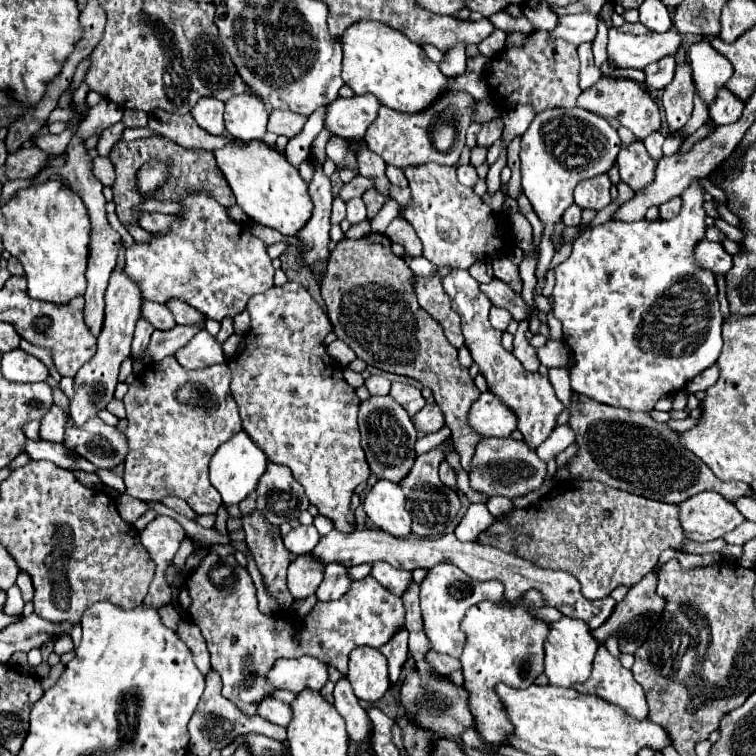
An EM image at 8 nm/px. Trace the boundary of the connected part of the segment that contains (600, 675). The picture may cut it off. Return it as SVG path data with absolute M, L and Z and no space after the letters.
M600 645L596 651L592 675L588 681L574 685L574 689L580 693L594 693L610 703L620 705L634 719L648 717L644 689L634 681L630 669L624 669L618 657L610 655L604 645Z

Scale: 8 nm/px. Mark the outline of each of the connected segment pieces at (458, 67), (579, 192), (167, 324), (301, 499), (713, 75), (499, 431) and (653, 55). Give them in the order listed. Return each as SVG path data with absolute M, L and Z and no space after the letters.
M456 45L456 49L450 49L444 53L444 61L440 63L440 71L446 77L456 77L466 71L466 55L464 55L466 45Z
M600 175L588 181L582 181L574 191L574 203L580 209L600 211L610 203L610 179L608 175Z
M144 301L144 303L142 303L142 313L144 313L144 317L146 317L156 329L168 331L168 329L176 327L176 321L174 321L172 313L168 313L168 307L166 307L166 305L152 303L152 301Z
M270 463L256 487L256 507L266 515L272 525L298 523L298 515L308 509L310 501L302 485L292 477L290 469Z
M708 41L694 43L690 47L688 61L692 67L696 91L704 99L706 107L710 107L712 99L716 99L716 93L726 85L734 69L728 63L728 59L716 53L716 49Z
M492 391L480 395L470 409L468 421L472 429L484 437L510 437L510 433L516 429L516 413L496 399Z
M624 23L608 31L608 59L614 61L616 69L642 69L666 55L676 55L682 45L682 35L674 29L656 33L646 29L642 23Z

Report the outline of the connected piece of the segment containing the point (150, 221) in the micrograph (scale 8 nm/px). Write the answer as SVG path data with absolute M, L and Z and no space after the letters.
M140 213L138 225L146 231L152 233L162 233L172 225L172 215L162 215L162 213Z

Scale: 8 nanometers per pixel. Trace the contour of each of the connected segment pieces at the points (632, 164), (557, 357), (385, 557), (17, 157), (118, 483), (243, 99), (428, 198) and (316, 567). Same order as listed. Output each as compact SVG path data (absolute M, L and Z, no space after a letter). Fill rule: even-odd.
M636 139L630 145L620 147L616 165L620 169L620 179L628 183L634 191L640 191L654 181L656 161L648 155L640 139Z
M548 341L544 347L536 349L536 357L546 367L572 367L572 355L564 341Z
M356 529L352 533L340 533L332 531L326 537L320 539L320 543L314 549L314 557L322 559L324 563L338 561L346 567L360 565L360 563L376 563L376 561L386 561L392 567L414 571L418 567L422 569L432 569L438 563L454 563L458 569L462 569L466 575L470 575L476 581L488 581L488 579L498 579L506 587L506 601L510 605L520 605L520 597L528 589L536 589L544 593L544 605L556 607L562 615L572 617L572 619L582 619L590 625L590 629L598 629L610 615L612 609L616 607L616 601L612 597L604 599L586 599L580 591L580 583L574 575L566 571L552 571L552 569L542 569L522 557L516 557L514 553L504 553L496 547L490 545L480 545L480 543L462 543L454 537L454 533L448 533L440 539L422 539L422 537L406 537L398 539L392 537L380 529Z
M38 147L18 149L6 159L6 175L8 179L30 179L40 169L44 169L46 161L48 161L48 153L44 153Z
M99 469L97 475L103 484L111 486L119 491L120 494L124 493L126 490L123 478L113 471L107 469Z
M236 95L226 101L224 127L240 141L260 141L266 133L268 111L254 95Z
M438 163L404 167L408 179L412 201L402 209L404 219L416 229L416 235L422 241L422 255L438 265L452 269L468 269L474 261L486 257L500 257L512 251L510 229L498 223L490 207L472 193L472 189L462 187L456 179L456 167L444 167ZM458 229L458 235L440 235L442 231Z
M300 555L288 567L288 589L294 599L304 599L314 595L316 587L324 579L324 567L320 561L312 561L312 557Z

